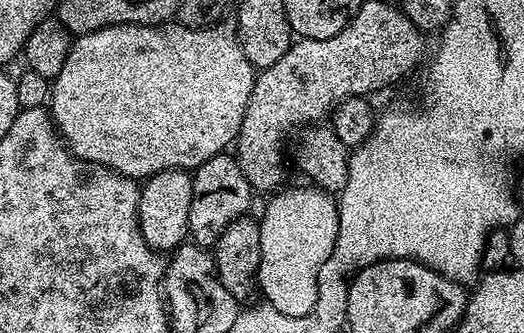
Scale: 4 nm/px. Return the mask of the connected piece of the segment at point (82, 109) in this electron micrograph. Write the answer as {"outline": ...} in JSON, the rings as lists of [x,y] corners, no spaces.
{"outline":[[[177,21],[164,25],[120,23],[76,36],[63,69],[51,80],[47,104],[69,152],[138,181],[167,169],[196,169],[203,161],[222,154],[243,125],[255,78],[255,68],[239,45],[236,26],[225,22],[218,21],[212,27],[183,27]]]}

